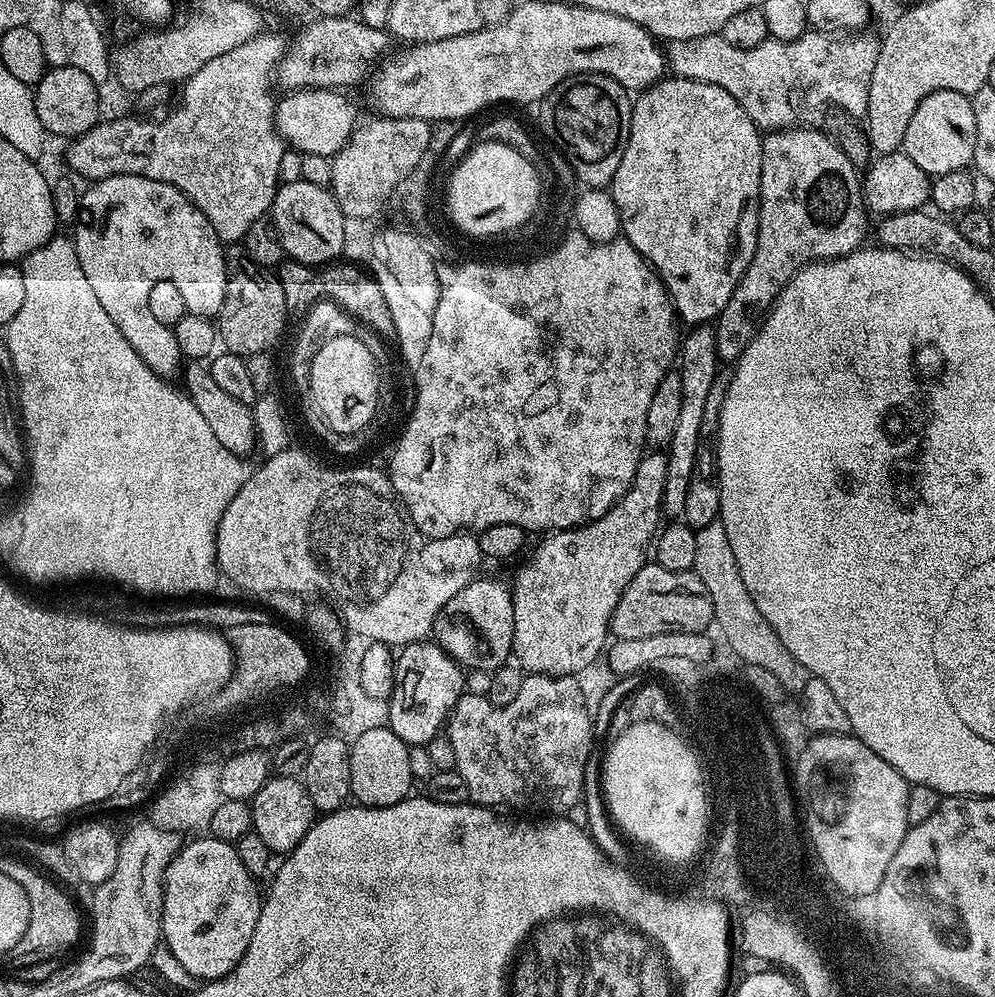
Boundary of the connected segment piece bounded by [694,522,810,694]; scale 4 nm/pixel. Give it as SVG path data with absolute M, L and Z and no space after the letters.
M719 522L696 529L698 547L694 553L694 571L706 586L712 599L712 615L715 623L720 623L720 632L728 639L728 644L744 659L745 665L762 666L762 670L770 670L782 682L785 693L798 694L806 686L810 678L809 670L782 646L778 634L762 618L758 606L754 606L754 598L750 598L750 590L746 590L746 582L742 582L742 574L738 574L738 562L734 562L734 550L730 550L730 538L726 534L726 526Z

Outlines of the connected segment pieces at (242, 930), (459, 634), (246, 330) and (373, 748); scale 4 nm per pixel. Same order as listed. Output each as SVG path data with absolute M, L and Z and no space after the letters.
M204 834L201 840L192 840L189 844L187 841L168 863L168 869L164 871L160 934L170 954L174 954L174 958L178 958L178 962L182 962L183 968L197 981L222 978L230 974L238 962L242 962L242 954L246 954L246 946L250 946L254 926L258 926L262 892L256 889L256 884L257 881L247 872L235 847L229 841L215 840L211 834Z
M477 577L450 598L435 620L432 634L438 645L461 664L461 667L472 670L482 670L491 674L509 663L513 655L514 610L511 585L498 578Z
M229 247L226 256L228 281L218 317L219 343L227 351L245 358L266 351L268 347L277 347L284 336L284 323L290 320L278 276L248 259L243 247Z
M387 726L367 730L350 744L350 796L357 805L366 808L394 806L409 799L412 789L412 756L409 745L398 738Z

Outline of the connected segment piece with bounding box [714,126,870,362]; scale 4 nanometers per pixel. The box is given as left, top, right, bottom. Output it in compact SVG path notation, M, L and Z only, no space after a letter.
M816 126L781 128L769 131L762 139L758 246L746 274L730 294L730 302L714 321L721 361L739 360L764 323L768 309L798 270L817 260L837 260L855 252L865 243L864 235L869 235L870 213L864 207L857 165L846 158L837 141L835 144L820 131L824 130Z

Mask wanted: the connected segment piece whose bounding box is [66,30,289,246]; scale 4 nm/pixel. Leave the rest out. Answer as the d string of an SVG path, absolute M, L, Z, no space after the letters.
M262 30L254 38L250 38L250 42L246 42L242 46L236 46L234 50L228 50L226 54L220 54L218 58L212 58L210 62L206 62L206 66L202 66L197 70L189 80L183 81L182 87L179 89L179 91L181 90L180 101L176 105L173 103L167 109L169 112L161 120L143 120L142 117L136 116L136 114L129 114L117 120L101 119L100 123L95 124L84 136L75 137L67 145L66 159L69 169L73 173L77 172L84 179L84 182L105 180L111 176L141 176L142 178L150 178L154 182L166 182L180 191L204 215L208 220L208 225L214 230L217 240L228 246L243 241L244 235L250 230L250 226L254 226L254 222L263 220L269 215L272 200L276 197L276 189L280 184L278 165L282 162L282 154L286 150L286 145L276 128L277 97L272 96L272 88L274 89L276 67L280 65L280 59L287 52L288 45L289 41L287 39L283 40L278 33Z

